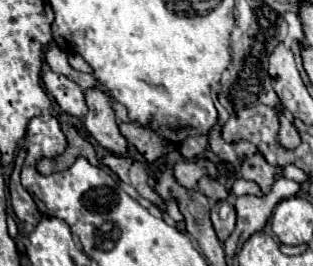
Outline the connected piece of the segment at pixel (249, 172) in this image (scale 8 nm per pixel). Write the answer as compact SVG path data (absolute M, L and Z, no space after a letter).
M255 153L241 163L241 177L247 181L255 181L263 193L269 193L273 181L281 177L281 169L271 167L259 153Z

